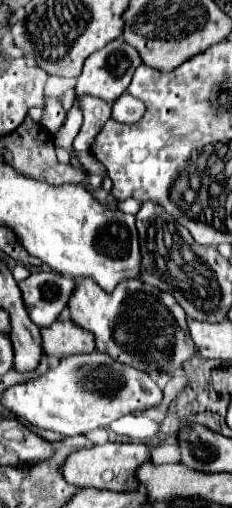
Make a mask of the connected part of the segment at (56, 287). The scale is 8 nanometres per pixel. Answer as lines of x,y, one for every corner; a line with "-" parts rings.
34,272
18,282
30,320
40,328
52,326
68,306
76,282
58,272

